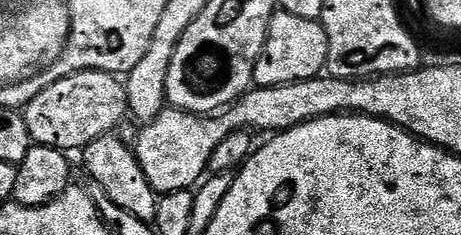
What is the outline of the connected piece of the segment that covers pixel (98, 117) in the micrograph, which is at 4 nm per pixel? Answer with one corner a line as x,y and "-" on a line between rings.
79,71
44,87
42,93
22,110
33,144
55,147
65,153
79,152
98,137
115,132
122,119
127,117
127,86
105,71

